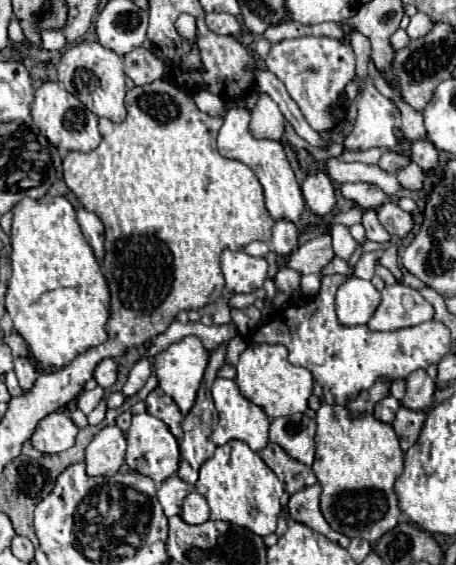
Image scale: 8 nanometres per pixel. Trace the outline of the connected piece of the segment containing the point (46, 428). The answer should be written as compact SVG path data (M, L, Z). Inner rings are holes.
M54 412L40 420L30 442L38 452L54 454L54 452L64 452L70 446L74 446L76 434L78 434L78 428L70 420L70 416L62 412Z

